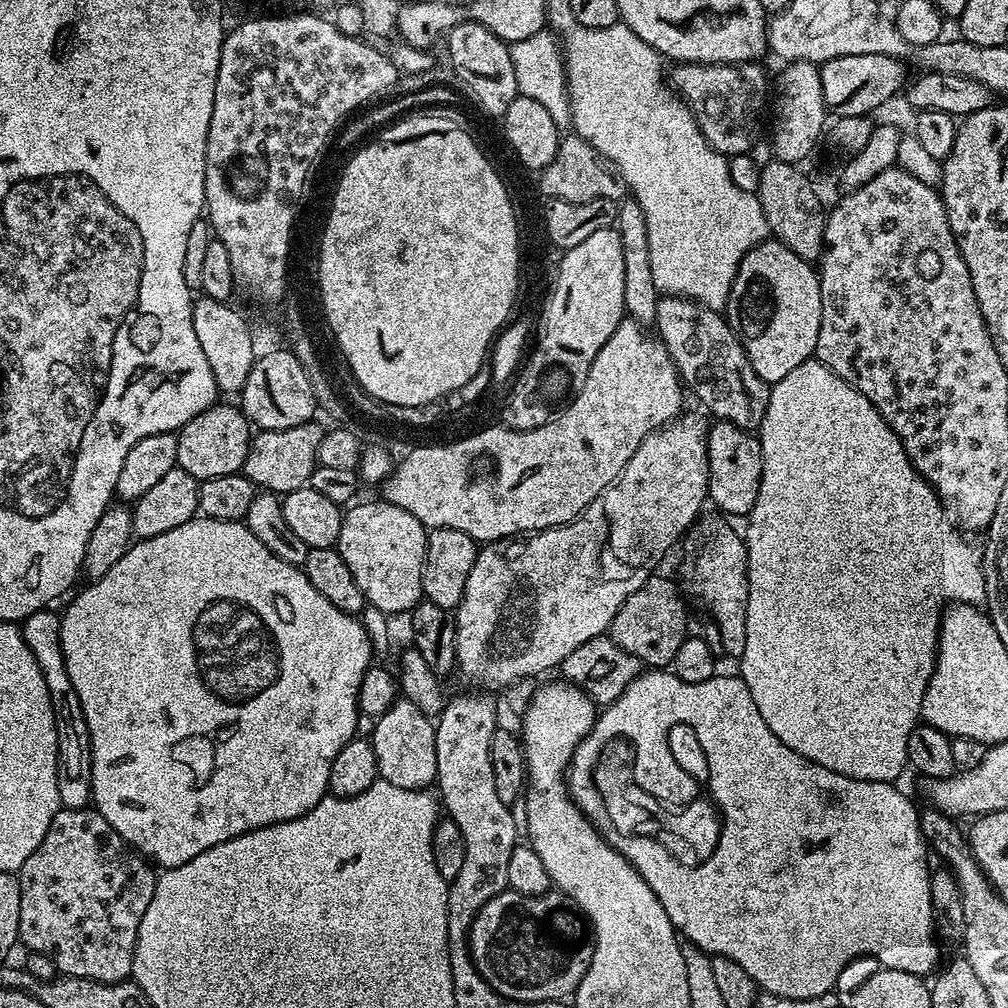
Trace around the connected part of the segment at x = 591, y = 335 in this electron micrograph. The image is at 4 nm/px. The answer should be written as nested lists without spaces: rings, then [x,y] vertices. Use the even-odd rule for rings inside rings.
[[[615,227],[594,230],[590,238],[578,242],[578,246],[565,251],[557,269],[557,276],[547,293],[544,304],[544,321],[540,324],[540,341],[536,348],[544,355],[543,363],[552,368],[565,368],[573,381],[583,382],[598,350],[606,346],[606,338],[614,334],[621,320],[625,319],[624,299],[622,298],[622,274],[626,266],[622,262],[622,238]]]

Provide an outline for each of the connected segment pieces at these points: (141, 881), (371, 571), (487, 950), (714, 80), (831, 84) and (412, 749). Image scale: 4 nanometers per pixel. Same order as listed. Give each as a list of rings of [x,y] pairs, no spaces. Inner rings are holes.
[[[61,807],[46,830],[46,838],[26,858],[20,868],[20,939],[28,952],[46,954],[56,964],[57,973],[97,980],[103,984],[116,984],[132,974],[134,946],[138,926],[150,898],[154,898],[157,873],[153,865],[139,852],[133,850],[102,818],[102,814],[86,808]]]
[[[377,498],[373,504],[356,502],[344,512],[335,549],[342,554],[365,601],[384,613],[411,613],[424,595],[424,556],[428,532],[414,514]]]
[[[511,890],[500,892],[478,910],[468,931],[468,952],[478,974],[482,974],[498,995],[526,1002],[571,997],[590,966],[592,942],[587,919],[574,911],[573,905],[566,902],[564,893],[559,890],[549,890],[538,896]]]
[[[677,63],[670,72],[670,84],[681,100],[696,117],[706,142],[723,156],[751,153],[756,131],[760,128],[760,115],[764,112],[764,99],[770,96],[770,80],[764,77],[761,65],[746,64],[682,64]]]
[[[850,54],[842,58],[827,60],[819,65],[822,78],[822,98],[825,109],[833,117],[851,116],[859,118],[875,108],[880,108],[892,95],[905,87],[905,61],[886,54]]]
[[[403,698],[397,699],[388,708],[386,714],[377,717],[375,728],[370,733],[370,739],[374,746],[375,761],[378,764],[377,775],[392,786],[402,789],[418,789],[423,791],[435,783],[437,774],[437,744],[435,723],[431,717],[425,716],[410,701]]]

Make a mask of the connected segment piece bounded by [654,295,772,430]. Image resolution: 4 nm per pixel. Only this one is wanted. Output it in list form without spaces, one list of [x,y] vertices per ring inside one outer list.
[[[661,295],[654,332],[666,346],[677,372],[680,373],[681,381],[690,392],[692,387],[693,394],[704,403],[705,413],[713,412],[716,420],[725,420],[739,428],[759,429],[766,414],[766,406],[770,402],[771,387],[762,378],[758,378],[758,374],[754,374],[754,366],[750,366],[750,358],[740,345],[736,331],[717,309],[708,308],[697,300],[687,300],[685,296]]]

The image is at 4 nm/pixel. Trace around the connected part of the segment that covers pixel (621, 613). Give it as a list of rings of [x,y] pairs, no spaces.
[[[653,574],[614,614],[614,622],[610,629],[612,641],[626,654],[634,654],[649,669],[664,670],[669,667],[678,654],[678,646],[688,639],[690,629],[688,629],[688,612],[684,609],[684,604],[680,601],[680,592],[676,589],[676,584],[672,580],[667,580],[661,574]]]

